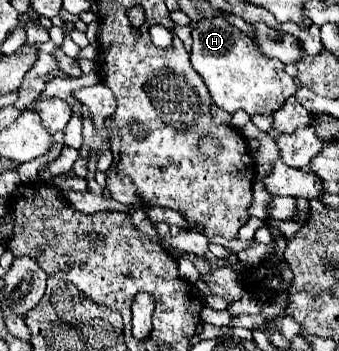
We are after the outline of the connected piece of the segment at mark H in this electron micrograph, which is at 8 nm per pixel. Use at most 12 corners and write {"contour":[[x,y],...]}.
{"contour":[[221,16],[193,30],[191,64],[229,114],[273,114],[297,92]]}

